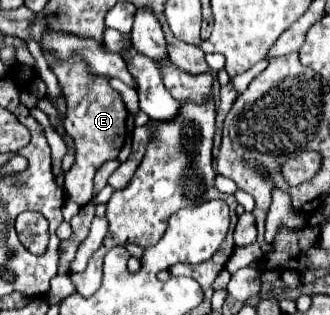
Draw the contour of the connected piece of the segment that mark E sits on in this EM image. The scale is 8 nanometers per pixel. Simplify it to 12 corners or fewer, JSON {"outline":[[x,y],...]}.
{"outline":[[46,53],[66,97],[76,161],[64,193],[86,205],[94,173],[126,139],[126,105],[108,77]]}

